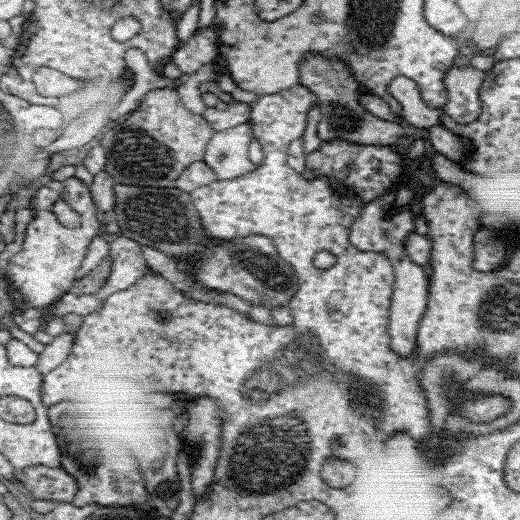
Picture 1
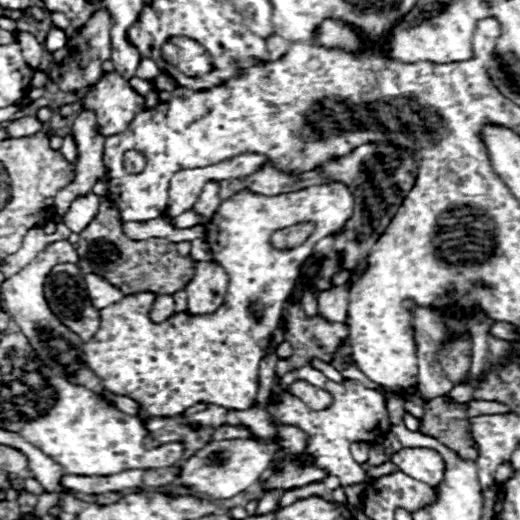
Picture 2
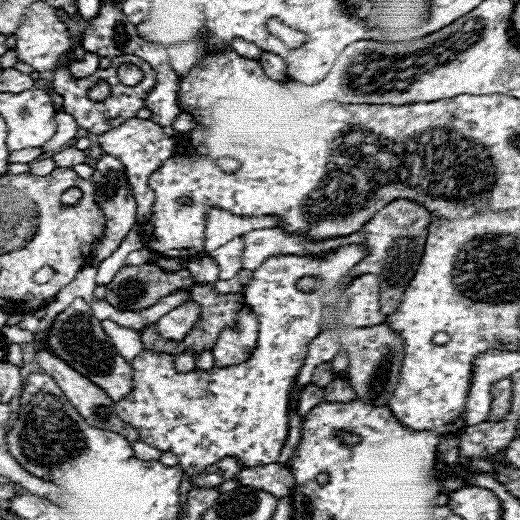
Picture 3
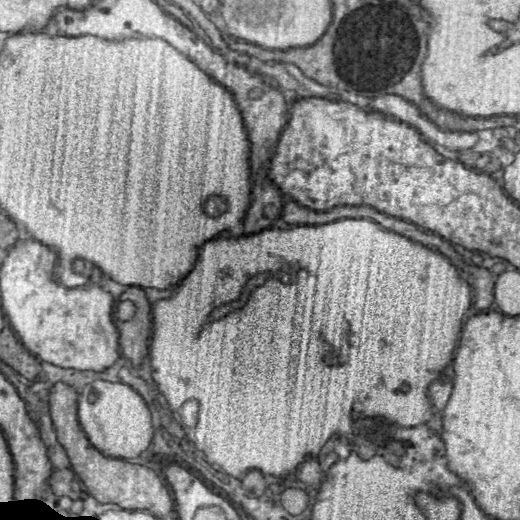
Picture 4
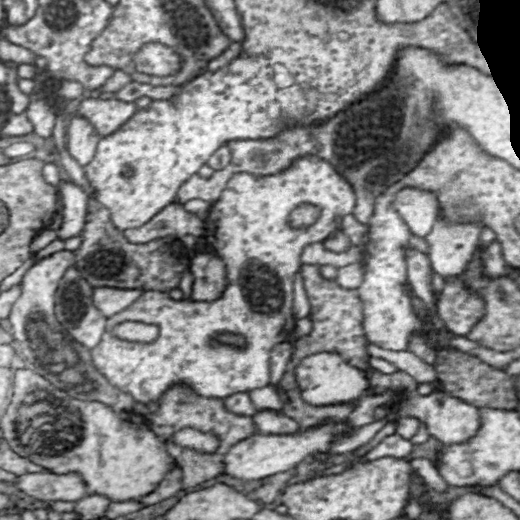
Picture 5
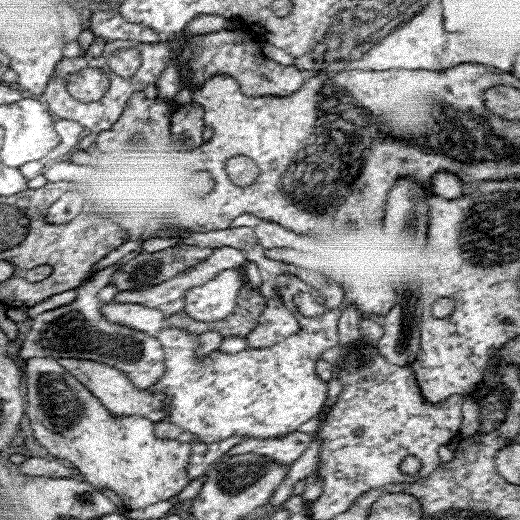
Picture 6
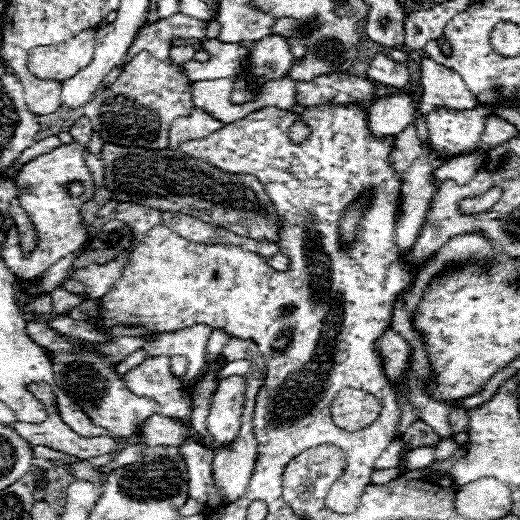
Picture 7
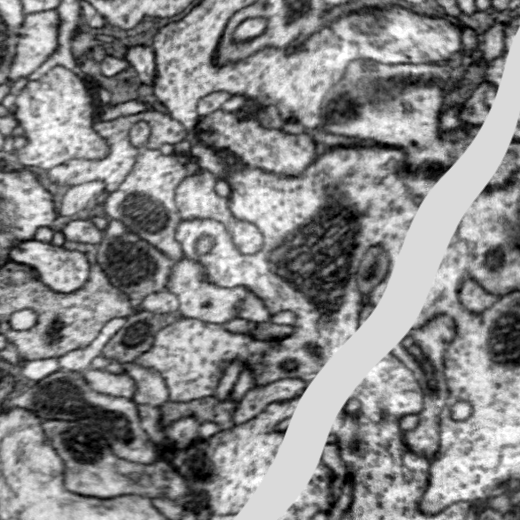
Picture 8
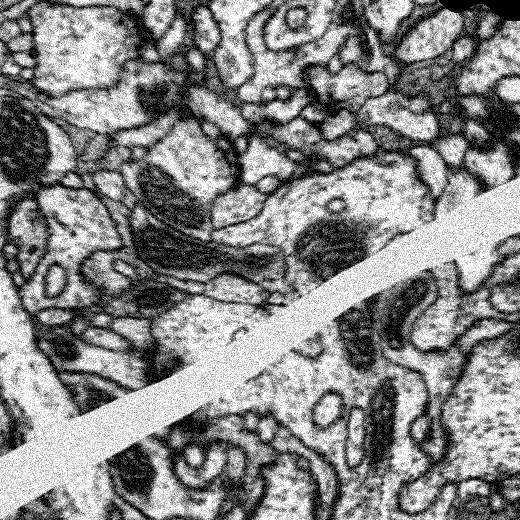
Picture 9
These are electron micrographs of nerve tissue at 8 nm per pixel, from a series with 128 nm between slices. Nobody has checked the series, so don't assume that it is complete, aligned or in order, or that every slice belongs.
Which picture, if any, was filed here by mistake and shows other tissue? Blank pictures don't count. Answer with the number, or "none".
4

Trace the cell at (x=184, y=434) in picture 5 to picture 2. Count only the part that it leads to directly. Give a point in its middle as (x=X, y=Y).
(x=61, y=418)

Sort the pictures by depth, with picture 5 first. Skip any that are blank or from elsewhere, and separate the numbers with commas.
5, 2, 3, 6, 8, 9, 7, 1

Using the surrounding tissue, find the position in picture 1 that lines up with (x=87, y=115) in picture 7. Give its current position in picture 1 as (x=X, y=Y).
(x=95, y=147)

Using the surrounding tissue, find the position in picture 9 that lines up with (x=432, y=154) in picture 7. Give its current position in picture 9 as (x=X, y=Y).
(x=485, y=260)

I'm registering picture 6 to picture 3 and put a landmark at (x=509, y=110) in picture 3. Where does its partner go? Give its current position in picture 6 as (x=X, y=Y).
(x=482, y=70)

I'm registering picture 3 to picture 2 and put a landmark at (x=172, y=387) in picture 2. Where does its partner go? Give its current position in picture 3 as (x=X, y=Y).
(x=202, y=433)

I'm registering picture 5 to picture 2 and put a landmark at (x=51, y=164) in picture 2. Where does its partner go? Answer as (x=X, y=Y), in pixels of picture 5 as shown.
(x=44, y=184)

